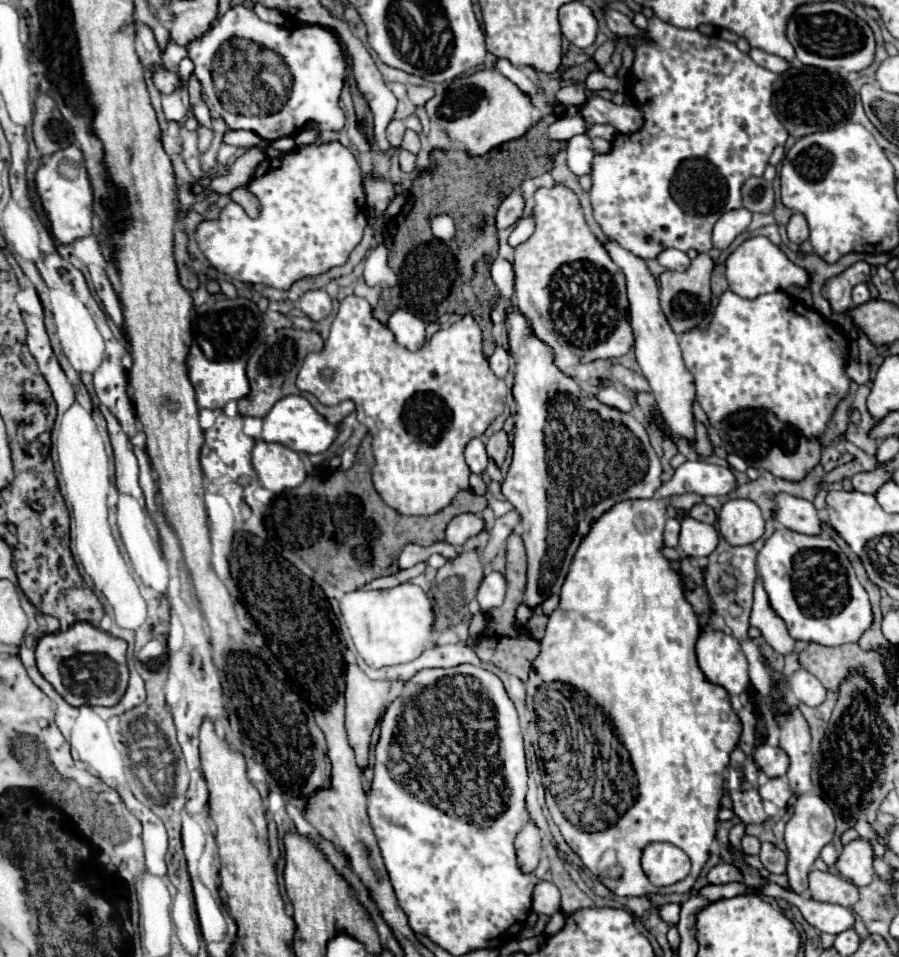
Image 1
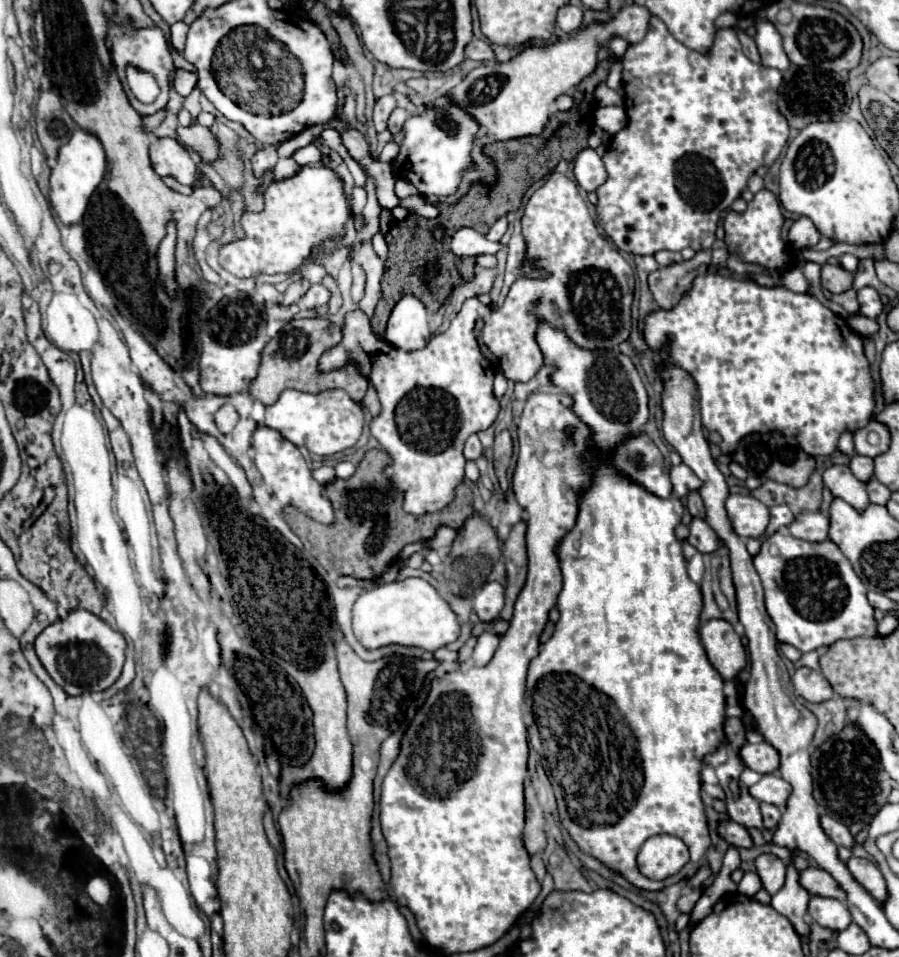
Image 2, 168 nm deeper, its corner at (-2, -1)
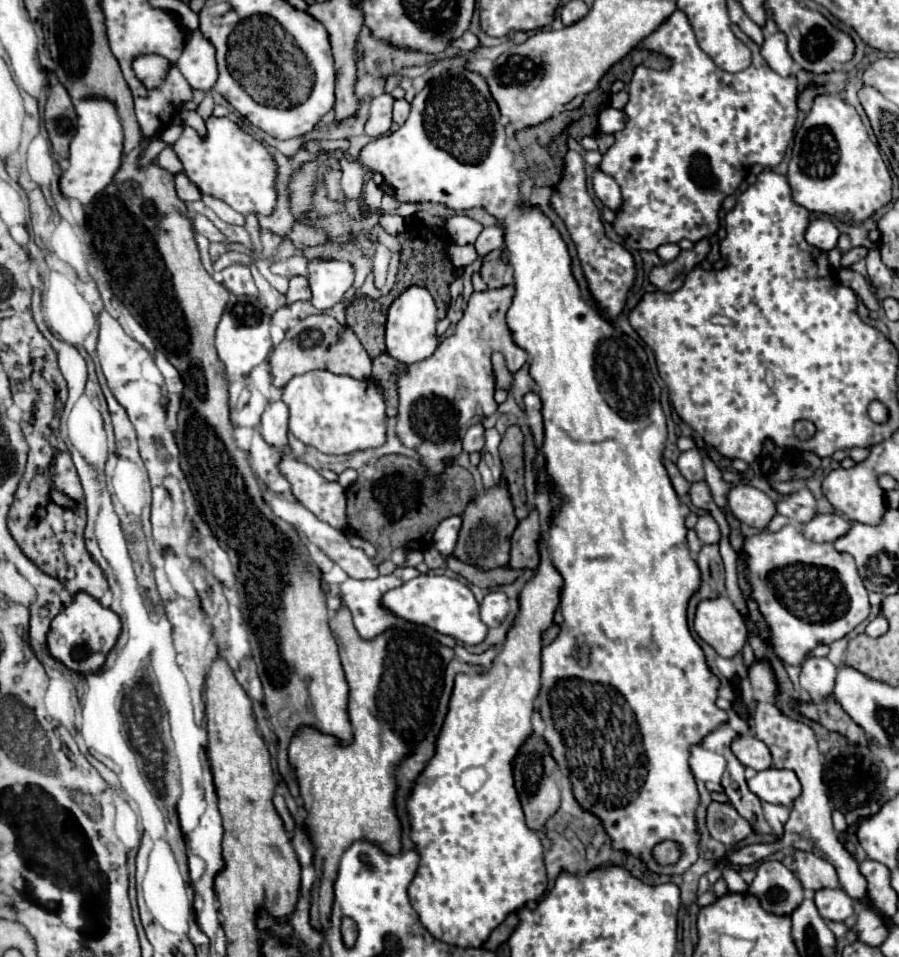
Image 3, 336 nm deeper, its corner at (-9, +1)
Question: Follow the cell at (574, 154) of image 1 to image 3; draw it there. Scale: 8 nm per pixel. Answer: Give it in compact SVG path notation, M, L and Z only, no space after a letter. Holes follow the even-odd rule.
M595 169L591 181L593 181L593 191L601 199L601 203L605 207L617 211L621 207L621 191L619 191L617 181L611 175L603 173L601 169Z

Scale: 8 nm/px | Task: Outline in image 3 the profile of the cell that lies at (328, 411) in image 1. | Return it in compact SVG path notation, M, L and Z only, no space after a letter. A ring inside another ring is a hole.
M325 313L311 315L299 321L295 327L291 327L285 333L285 339L277 347L273 347L269 355L269 365L271 365L271 371L269 371L271 383L277 389L283 389L291 377L307 371L315 371L315 369L331 371L337 375L349 375L359 381L371 377L371 357L359 343L357 335L351 331L351 327L341 325L335 317Z

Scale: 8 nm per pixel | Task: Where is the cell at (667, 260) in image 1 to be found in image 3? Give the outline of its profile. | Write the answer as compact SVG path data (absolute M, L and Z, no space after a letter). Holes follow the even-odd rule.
M663 245L663 247L657 249L657 255L659 255L661 261L665 261L665 263L669 263L671 259L675 259L679 253L681 253L679 245Z

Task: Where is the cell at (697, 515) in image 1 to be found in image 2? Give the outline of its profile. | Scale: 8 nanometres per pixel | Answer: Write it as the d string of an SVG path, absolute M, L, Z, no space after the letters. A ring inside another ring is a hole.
M698 491L696 493L688 493L688 511L690 511L690 515L706 515L704 503L702 503Z

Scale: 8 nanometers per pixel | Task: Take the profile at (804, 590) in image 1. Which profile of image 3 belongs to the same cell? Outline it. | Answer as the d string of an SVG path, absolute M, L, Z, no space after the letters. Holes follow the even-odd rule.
M787 523L777 533L759 531L747 537L745 553L749 555L749 583L751 595L759 603L761 615L767 619L771 627L773 639L771 647L775 655L789 665L803 663L807 651L817 645L829 645L837 639L843 639L849 631L853 631L859 623L863 623L871 615L871 603L867 599L867 589L859 579L855 559L851 555L835 551L833 543L813 543L803 537L801 523Z

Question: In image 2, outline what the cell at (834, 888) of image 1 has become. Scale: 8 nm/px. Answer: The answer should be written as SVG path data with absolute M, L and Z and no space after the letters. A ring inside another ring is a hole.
M808 867L800 871L800 885L810 893L810 895L822 895L822 897L832 897L832 899L844 899L846 893L842 887L836 883L836 879L818 867Z

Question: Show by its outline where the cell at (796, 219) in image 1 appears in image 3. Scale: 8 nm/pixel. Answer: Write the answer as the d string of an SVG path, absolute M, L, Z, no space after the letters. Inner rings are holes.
M813 219L805 231L805 241L821 251L831 251L837 245L839 231L833 221L827 219Z

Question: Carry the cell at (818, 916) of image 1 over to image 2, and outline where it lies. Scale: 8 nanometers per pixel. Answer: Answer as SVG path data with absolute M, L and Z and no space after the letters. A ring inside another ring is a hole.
M812 895L810 905L808 905L808 913L818 925L832 929L832 931L842 931L852 923L846 903L832 899L832 897Z

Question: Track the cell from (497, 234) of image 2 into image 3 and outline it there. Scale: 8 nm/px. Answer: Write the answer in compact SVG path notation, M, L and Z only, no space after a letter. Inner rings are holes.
M485 227L483 233L475 241L475 249L477 249L477 253L481 257L485 257L493 249L503 247L503 243L505 243L505 231L503 231L503 227Z

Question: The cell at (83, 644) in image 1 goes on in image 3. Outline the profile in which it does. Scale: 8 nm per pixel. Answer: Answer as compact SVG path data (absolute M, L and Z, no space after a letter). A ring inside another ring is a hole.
M79 593L75 595L73 603L61 609L61 613L51 621L51 629L47 633L47 649L51 657L55 657L65 667L85 677L97 673L105 665L107 655L115 647L119 633L121 633L121 621L117 613L105 609L97 599L91 599L91 595Z

